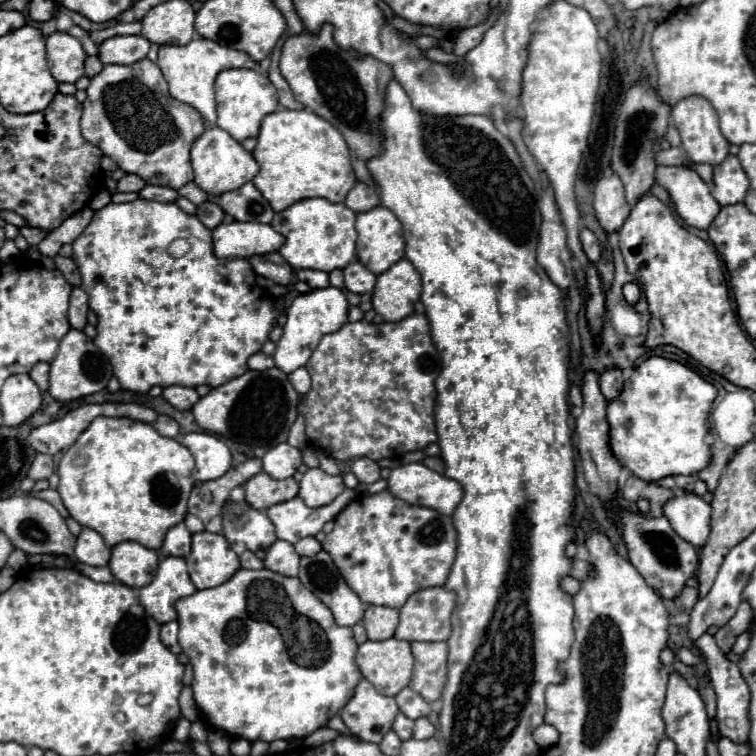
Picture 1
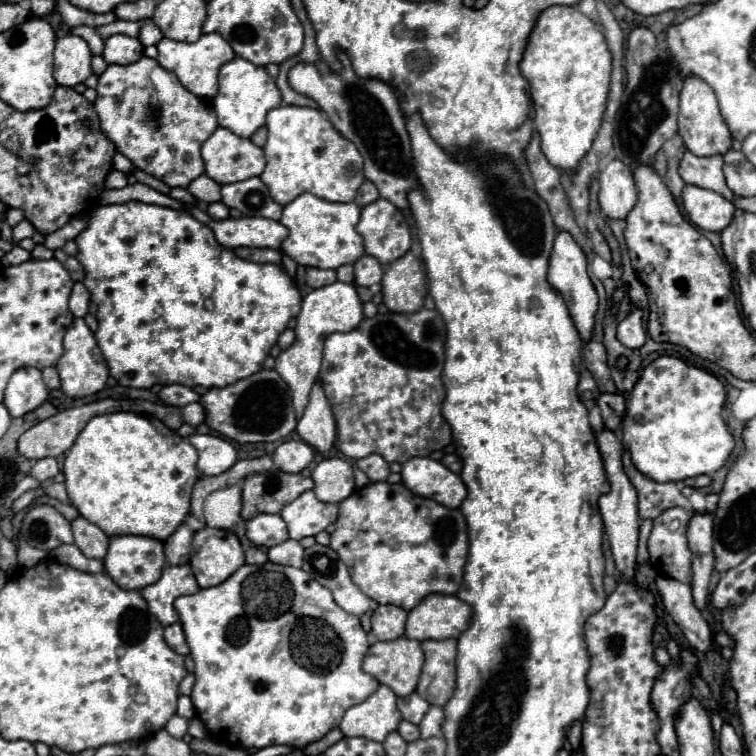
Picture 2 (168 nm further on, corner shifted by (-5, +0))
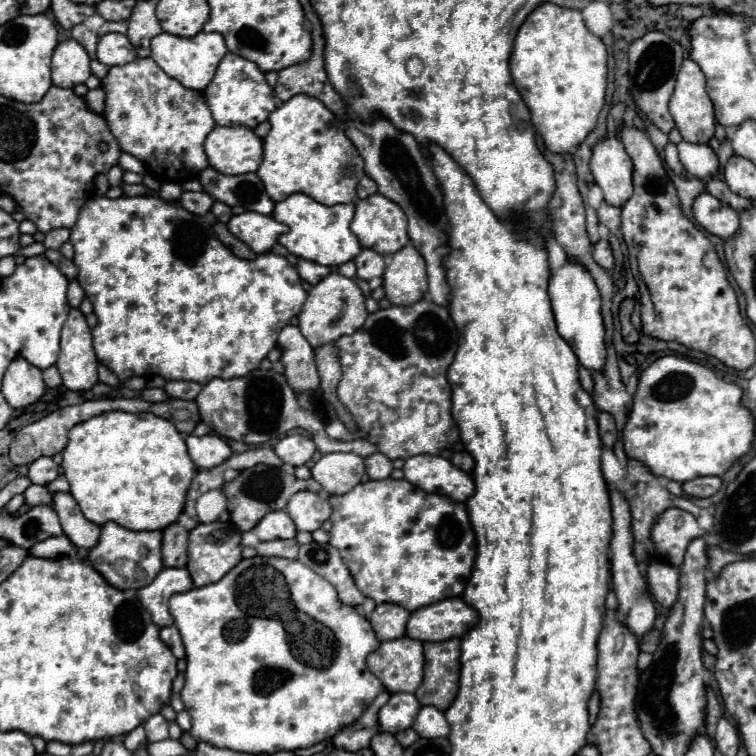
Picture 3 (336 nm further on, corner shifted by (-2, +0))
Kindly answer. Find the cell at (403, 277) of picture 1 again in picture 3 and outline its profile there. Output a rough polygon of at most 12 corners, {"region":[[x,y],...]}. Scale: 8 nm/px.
{"region":[[412,244],[384,270],[390,304],[408,306],[428,290],[426,264]]}

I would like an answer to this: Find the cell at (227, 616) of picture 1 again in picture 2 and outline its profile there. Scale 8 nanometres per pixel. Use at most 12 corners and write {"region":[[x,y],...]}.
{"region":[[301,568],[179,596],[191,702],[305,748],[379,686],[359,618]]}

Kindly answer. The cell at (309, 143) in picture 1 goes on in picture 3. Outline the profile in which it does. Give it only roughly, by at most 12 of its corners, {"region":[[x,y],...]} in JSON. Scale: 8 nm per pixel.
{"region":[[320,100],[268,116],[256,174],[274,202],[356,200],[364,160]]}

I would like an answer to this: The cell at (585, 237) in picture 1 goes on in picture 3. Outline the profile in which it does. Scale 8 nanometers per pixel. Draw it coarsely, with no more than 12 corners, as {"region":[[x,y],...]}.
{"region":[[608,240],[594,244],[594,260],[602,268],[614,266]]}

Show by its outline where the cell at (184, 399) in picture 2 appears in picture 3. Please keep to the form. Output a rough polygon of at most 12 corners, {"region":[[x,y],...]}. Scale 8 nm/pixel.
{"region":[[146,388],[142,398],[148,402],[168,400],[166,390]]}

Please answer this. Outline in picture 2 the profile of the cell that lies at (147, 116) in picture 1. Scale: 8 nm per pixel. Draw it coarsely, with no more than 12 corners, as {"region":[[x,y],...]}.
{"region":[[157,60],[111,64],[97,84],[103,134],[139,170],[187,188],[205,172],[211,104]]}

